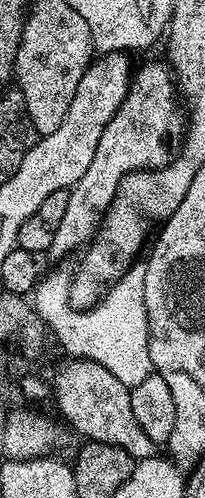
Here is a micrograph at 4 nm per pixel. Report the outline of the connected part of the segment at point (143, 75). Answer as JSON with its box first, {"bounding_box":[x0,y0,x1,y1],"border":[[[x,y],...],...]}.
{"bounding_box":[46,64,186,258],"border":[[[161,64],[161,66],[144,66],[135,71],[132,75],[132,83],[130,88],[126,92],[126,96],[122,100],[122,104],[118,108],[118,112],[114,112],[114,116],[108,124],[104,126],[104,131],[102,136],[98,139],[98,148],[94,151],[94,160],[90,160],[90,168],[86,168],[85,174],[82,176],[82,180],[78,180],[73,184],[73,186],[68,190],[68,200],[66,202],[66,213],[63,214],[62,220],[58,224],[58,228],[54,232],[54,241],[50,243],[50,248],[46,252],[47,257],[52,258],[64,258],[67,256],[71,250],[79,251],[81,247],[85,245],[95,235],[104,213],[108,211],[108,206],[114,200],[114,196],[118,192],[118,188],[122,184],[122,180],[126,175],[132,174],[135,170],[156,170],[159,166],[166,166],[173,158],[176,157],[182,143],[184,140],[184,135],[186,133],[186,110],[182,105],[181,95],[178,93],[178,82],[174,77],[171,69],[167,65]]]}

